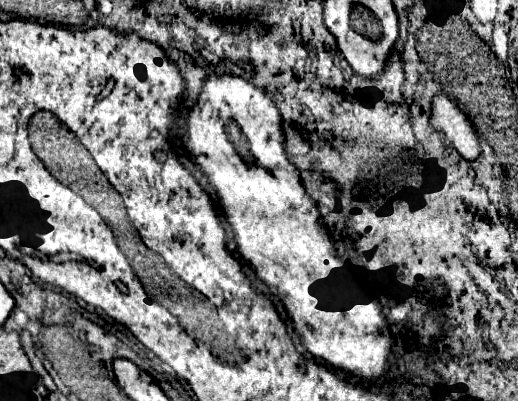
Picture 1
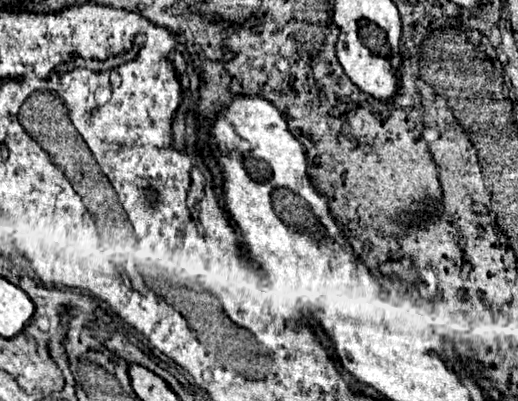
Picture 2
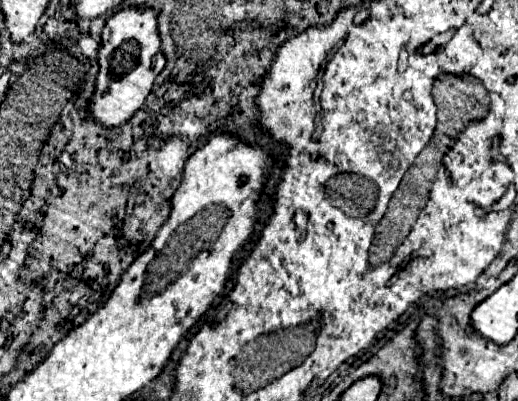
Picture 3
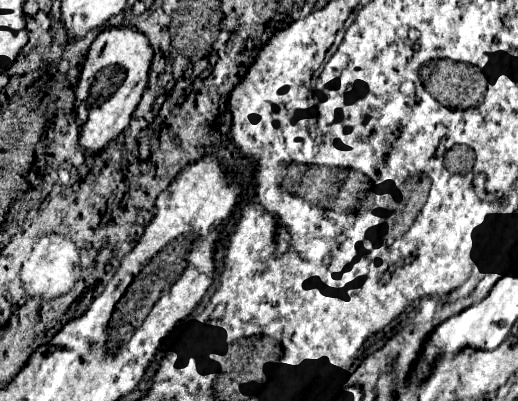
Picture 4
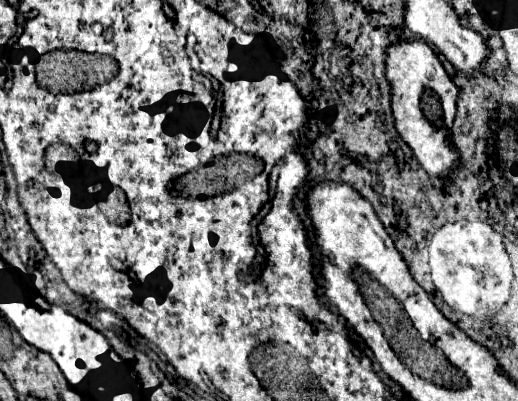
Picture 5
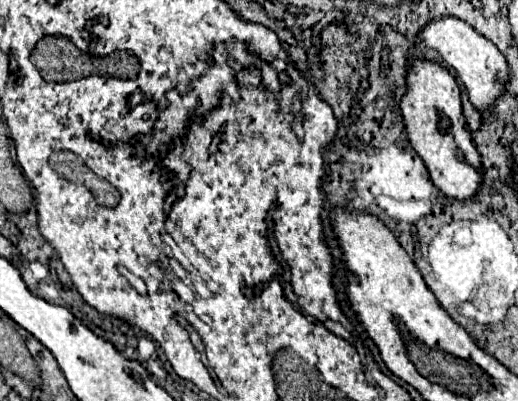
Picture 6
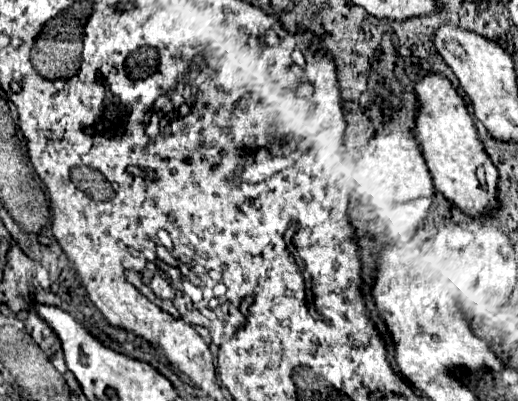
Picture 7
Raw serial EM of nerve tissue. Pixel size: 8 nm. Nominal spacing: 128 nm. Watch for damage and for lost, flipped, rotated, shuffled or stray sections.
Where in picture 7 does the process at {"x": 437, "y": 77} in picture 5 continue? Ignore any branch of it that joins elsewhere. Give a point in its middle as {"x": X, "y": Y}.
{"x": 449, "y": 141}

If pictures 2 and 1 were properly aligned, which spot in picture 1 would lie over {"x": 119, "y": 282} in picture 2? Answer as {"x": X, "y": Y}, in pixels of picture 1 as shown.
{"x": 112, "y": 282}

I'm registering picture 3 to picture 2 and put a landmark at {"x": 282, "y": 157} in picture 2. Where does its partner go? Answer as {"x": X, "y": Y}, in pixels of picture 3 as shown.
{"x": 228, "y": 158}

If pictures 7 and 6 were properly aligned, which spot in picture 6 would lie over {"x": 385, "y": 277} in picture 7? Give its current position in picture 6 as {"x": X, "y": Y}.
{"x": 378, "y": 273}

